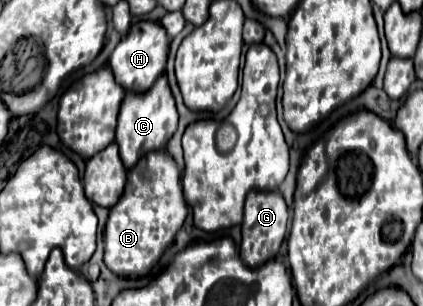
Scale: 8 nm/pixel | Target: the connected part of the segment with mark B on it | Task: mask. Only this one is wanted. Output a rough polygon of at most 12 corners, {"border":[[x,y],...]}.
{"border":[[151,151],[109,211],[105,265],[145,277],[187,203],[177,163]]}

